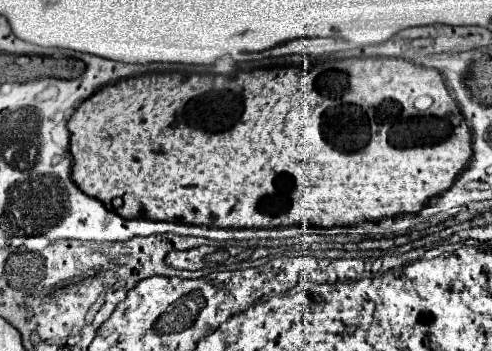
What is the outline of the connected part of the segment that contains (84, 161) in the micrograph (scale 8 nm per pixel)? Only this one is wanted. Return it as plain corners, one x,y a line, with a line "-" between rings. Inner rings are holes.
350,57
332,59
318,63
312,69
298,67
270,67
240,71
234,75
200,75
200,73
148,73
138,77
128,77
118,83
102,87
98,93
82,101
68,121
70,129
70,153
74,159
72,179
76,185
100,199
108,209
116,211
126,219
148,217
152,221
180,221
190,225
240,229
240,227
290,227
298,223
310,223
316,227
334,225
354,225
358,221
380,221
384,217
396,215
416,215
422,207
436,195
448,191
454,185
462,169
468,167
472,159
472,133
466,125
460,105
454,101
446,89
446,81
438,69
428,69
414,65
400,57
-
420,95
430,95
434,99
432,107
418,111
414,99

